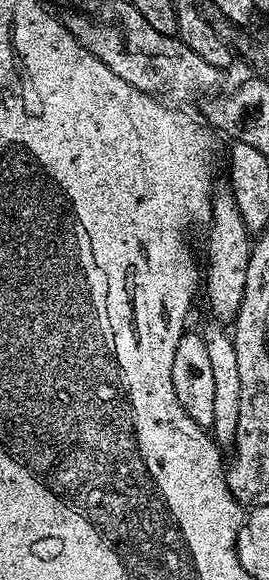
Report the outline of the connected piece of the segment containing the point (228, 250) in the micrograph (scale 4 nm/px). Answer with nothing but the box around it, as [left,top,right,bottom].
[204,190,252,322]

